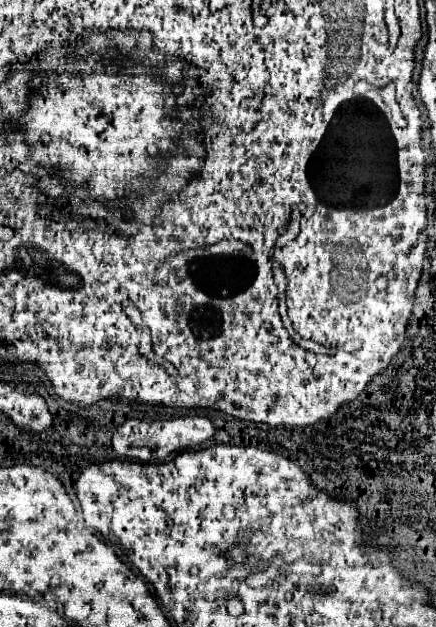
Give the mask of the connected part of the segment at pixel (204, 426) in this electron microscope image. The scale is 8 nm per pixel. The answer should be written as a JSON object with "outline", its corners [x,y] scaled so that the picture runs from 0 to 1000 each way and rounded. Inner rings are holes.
{"outline":[[[401,665],[383,671],[328,671],[328,668],[296,668],[259,691],[259,719],[278,729],[310,732],[323,738],[378,735],[392,726],[415,719],[433,719],[470,707],[493,694],[493,678],[475,665]]]}

